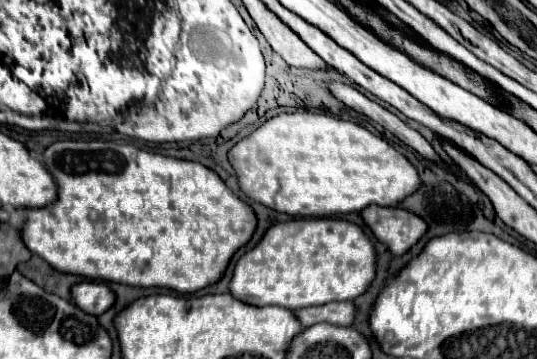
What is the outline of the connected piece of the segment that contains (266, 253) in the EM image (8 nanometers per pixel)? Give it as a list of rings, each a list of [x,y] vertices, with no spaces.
[[[291,219],[273,225],[263,241],[245,253],[229,285],[231,295],[249,305],[303,309],[331,301],[351,301],[369,291],[377,271],[371,235],[345,219]]]

